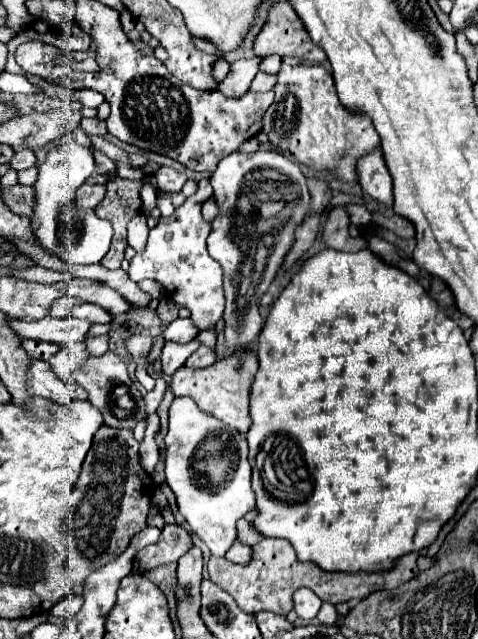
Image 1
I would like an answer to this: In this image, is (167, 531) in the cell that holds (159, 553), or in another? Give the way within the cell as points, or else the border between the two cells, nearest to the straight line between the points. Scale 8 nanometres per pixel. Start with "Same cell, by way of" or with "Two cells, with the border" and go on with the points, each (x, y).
Same cell, by way of (171, 545)

